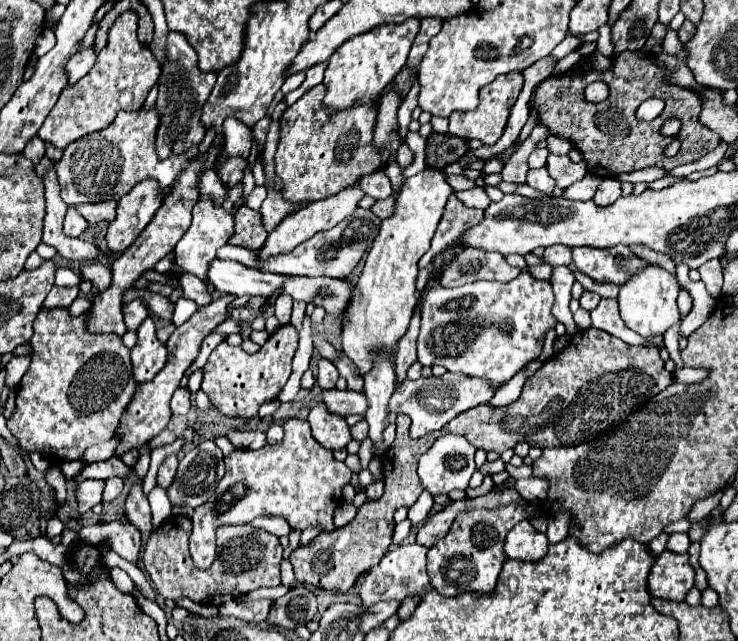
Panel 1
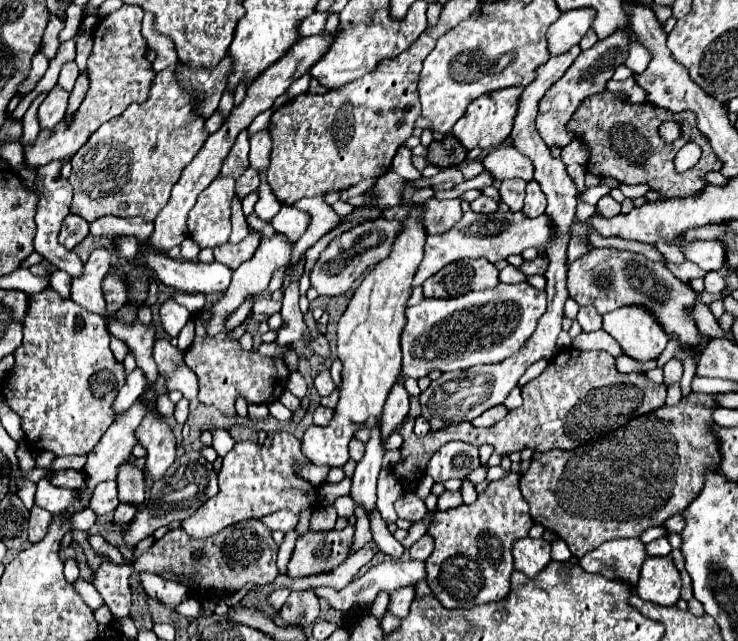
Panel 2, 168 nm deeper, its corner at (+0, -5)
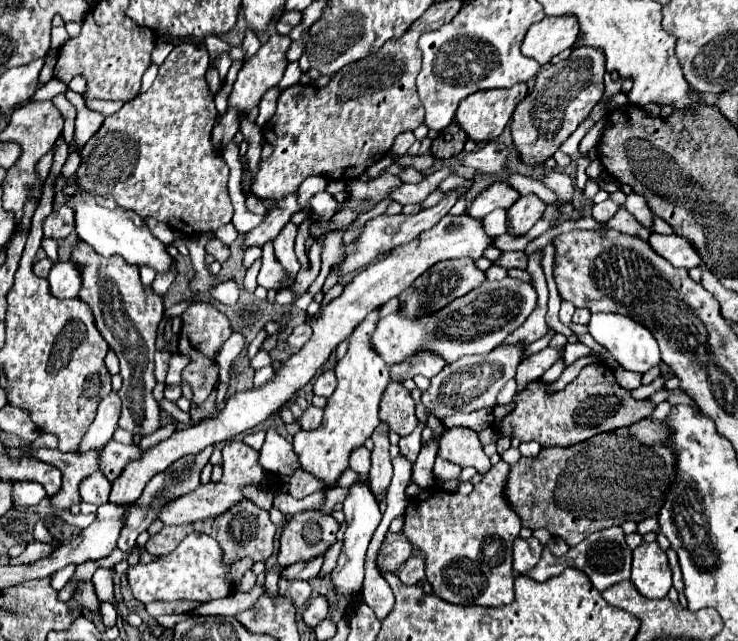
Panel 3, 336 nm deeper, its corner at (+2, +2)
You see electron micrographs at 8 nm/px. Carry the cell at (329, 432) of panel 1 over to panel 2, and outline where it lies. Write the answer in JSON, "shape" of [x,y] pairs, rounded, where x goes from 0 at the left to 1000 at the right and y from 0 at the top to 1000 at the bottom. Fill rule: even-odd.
{"shape":[[[573,321],[562,324],[549,343],[549,362],[538,368],[538,381],[533,384],[530,399],[511,412],[489,446],[481,452],[467,490],[457,509],[457,549],[465,565],[463,596],[459,604],[461,621],[458,644],[449,660],[440,666],[419,665],[411,677],[408,705],[421,724],[438,727],[467,727],[473,718],[473,690],[480,683],[482,671],[493,661],[499,669],[514,657],[519,630],[530,605],[541,596],[543,587],[543,512],[549,509],[549,474],[557,462],[557,440],[565,424],[565,412],[573,399],[576,356],[565,343],[573,331]],[[500,565],[500,568],[497,568]],[[508,596],[508,599],[505,599]]]}

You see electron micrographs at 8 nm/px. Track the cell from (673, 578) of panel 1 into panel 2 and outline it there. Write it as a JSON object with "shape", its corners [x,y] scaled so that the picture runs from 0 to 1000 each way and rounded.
{"shape":[[[882,867],[871,877],[863,927],[893,945],[912,945],[920,936],[923,902],[909,867]]]}

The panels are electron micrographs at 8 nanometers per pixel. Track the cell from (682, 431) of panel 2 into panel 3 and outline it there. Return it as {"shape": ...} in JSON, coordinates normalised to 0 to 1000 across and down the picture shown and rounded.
{"shape":[[[869,654],[852,666],[833,669],[825,676],[812,676],[776,697],[744,697],[733,700],[728,713],[706,713],[703,722],[692,725],[687,750],[687,778],[692,791],[703,800],[706,816],[717,825],[738,822],[749,838],[760,838],[771,853],[785,850],[795,835],[844,819],[847,813],[871,813],[877,807],[890,807],[904,775],[904,763],[915,750],[917,707],[907,694],[909,669],[904,657]]]}

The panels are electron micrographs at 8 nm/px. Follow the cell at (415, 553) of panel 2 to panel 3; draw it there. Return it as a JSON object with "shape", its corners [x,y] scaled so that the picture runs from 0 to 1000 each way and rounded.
{"shape":[[[538,841],[530,847],[519,847],[514,856],[514,869],[511,869],[511,881],[514,891],[538,891],[541,881],[546,881],[557,866],[560,866],[562,850],[557,850],[557,844],[551,841]]]}

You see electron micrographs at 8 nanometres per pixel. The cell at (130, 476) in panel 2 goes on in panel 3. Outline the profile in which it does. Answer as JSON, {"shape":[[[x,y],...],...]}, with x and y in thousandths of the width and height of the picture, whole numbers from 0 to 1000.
{"shape":[[[148,688],[142,694],[142,700],[137,704],[137,735],[148,750],[156,750],[156,744],[161,744],[161,738],[167,738],[167,732],[191,713],[191,700],[186,694],[167,694],[159,688]]]}

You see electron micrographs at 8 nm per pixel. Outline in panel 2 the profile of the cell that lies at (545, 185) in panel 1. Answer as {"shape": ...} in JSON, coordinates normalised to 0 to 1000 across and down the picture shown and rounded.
{"shape":[[[714,284],[714,306],[711,306],[711,321],[709,321],[709,334],[714,340],[728,340],[738,331],[738,303],[728,293],[728,284]]]}

